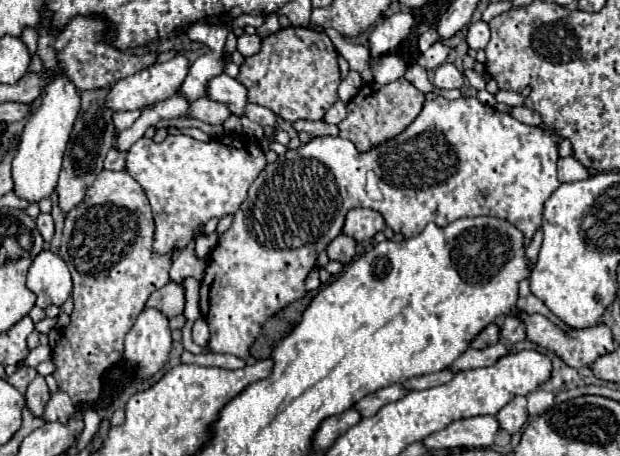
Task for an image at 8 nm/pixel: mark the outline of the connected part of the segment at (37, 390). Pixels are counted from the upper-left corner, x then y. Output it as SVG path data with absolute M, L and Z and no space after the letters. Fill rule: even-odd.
M38 374L26 390L26 406L32 414L36 414L36 418L44 418L44 406L48 404L48 398L50 398L50 392L48 392L46 380L44 376Z

